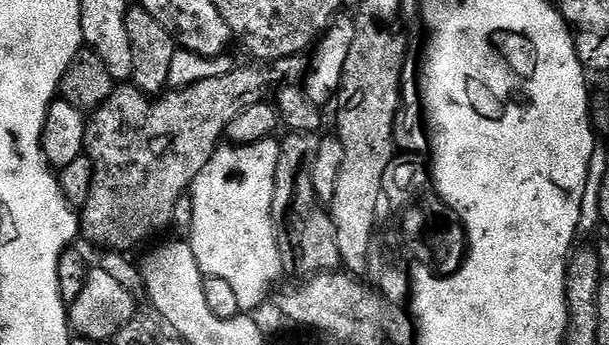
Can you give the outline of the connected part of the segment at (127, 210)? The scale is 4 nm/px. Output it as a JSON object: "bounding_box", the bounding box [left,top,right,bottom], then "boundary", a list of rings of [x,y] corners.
{"bounding_box":[82,55,306,255],"boundary":[[[297,55],[273,61],[267,68],[256,63],[252,63],[249,69],[233,67],[226,75],[210,75],[184,89],[169,88],[153,97],[131,83],[117,84],[110,99],[106,99],[106,103],[99,105],[87,118],[84,148],[92,161],[94,183],[90,187],[90,199],[86,199],[82,206],[83,240],[88,240],[92,245],[101,245],[101,250],[124,255],[130,251],[127,249],[158,236],[164,228],[167,230],[171,226],[176,205],[191,190],[202,167],[210,163],[220,148],[234,115],[239,115],[246,107],[257,105],[269,96],[273,85],[264,69],[268,69],[274,80],[280,81],[276,83],[296,83],[299,77],[301,80],[305,76],[306,61],[303,56]]]}

